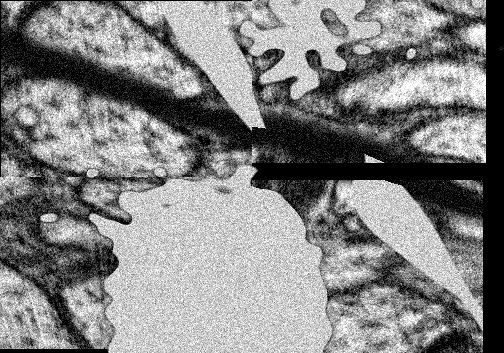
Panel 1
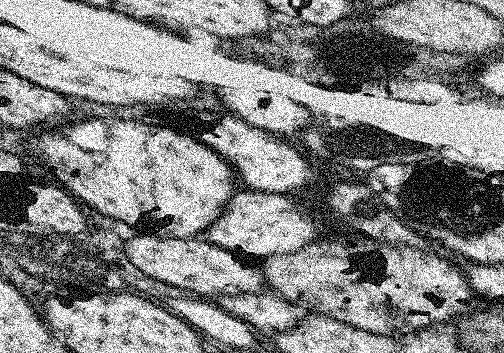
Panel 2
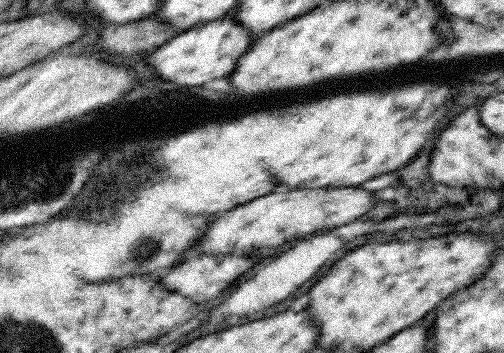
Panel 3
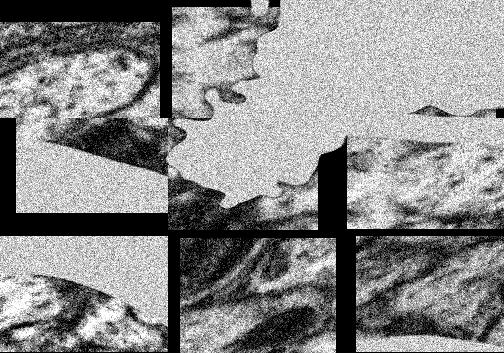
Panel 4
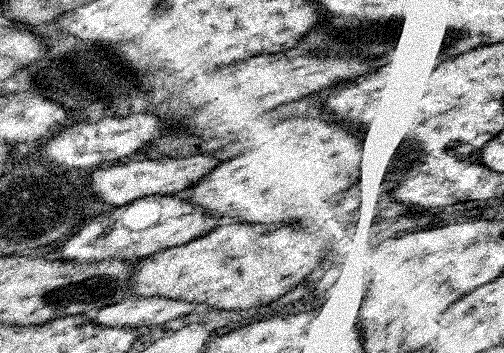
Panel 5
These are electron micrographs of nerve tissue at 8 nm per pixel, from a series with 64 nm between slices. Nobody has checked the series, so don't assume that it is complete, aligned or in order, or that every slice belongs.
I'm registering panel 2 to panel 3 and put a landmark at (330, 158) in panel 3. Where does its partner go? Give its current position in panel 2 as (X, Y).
(180, 198)

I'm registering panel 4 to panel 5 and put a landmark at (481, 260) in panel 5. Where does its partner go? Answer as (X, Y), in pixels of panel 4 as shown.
(118, 83)

